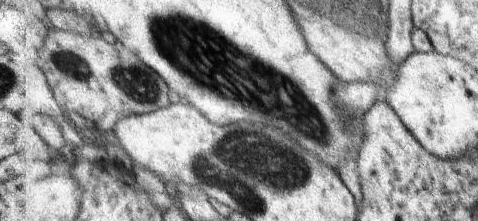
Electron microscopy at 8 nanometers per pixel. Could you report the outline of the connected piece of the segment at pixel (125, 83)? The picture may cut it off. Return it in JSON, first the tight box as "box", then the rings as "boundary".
{"box":[112,43,158,102],"boundary":[[[122,43],[120,46],[112,44],[114,48],[118,48],[118,64],[114,70],[116,82],[134,100],[142,102],[156,100],[158,88],[156,88],[156,76],[152,76],[152,68],[126,46],[122,50],[122,45]]]}

